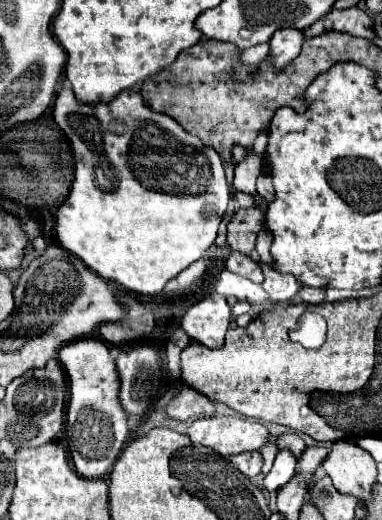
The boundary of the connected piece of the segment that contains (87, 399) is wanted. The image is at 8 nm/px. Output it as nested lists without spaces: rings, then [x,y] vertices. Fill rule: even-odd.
[[[96,336],[74,340],[58,352],[58,358],[70,380],[66,436],[74,468],[82,478],[104,478],[128,440],[128,416],[116,398],[120,388],[116,362]]]

